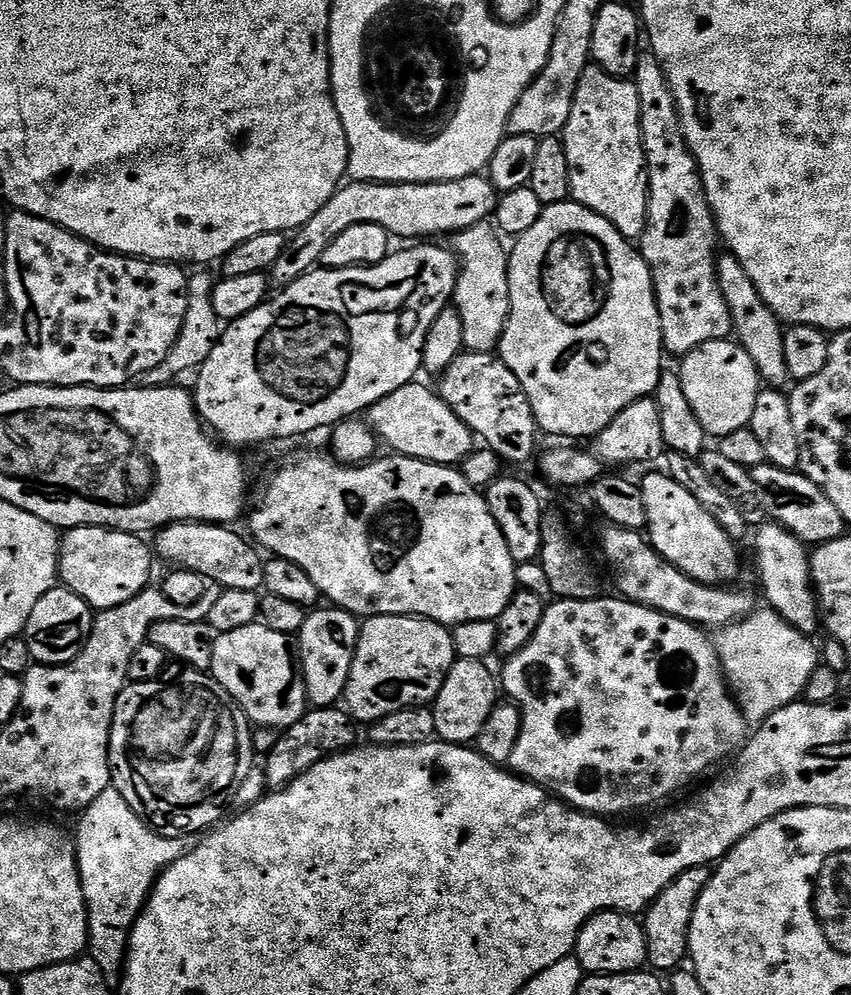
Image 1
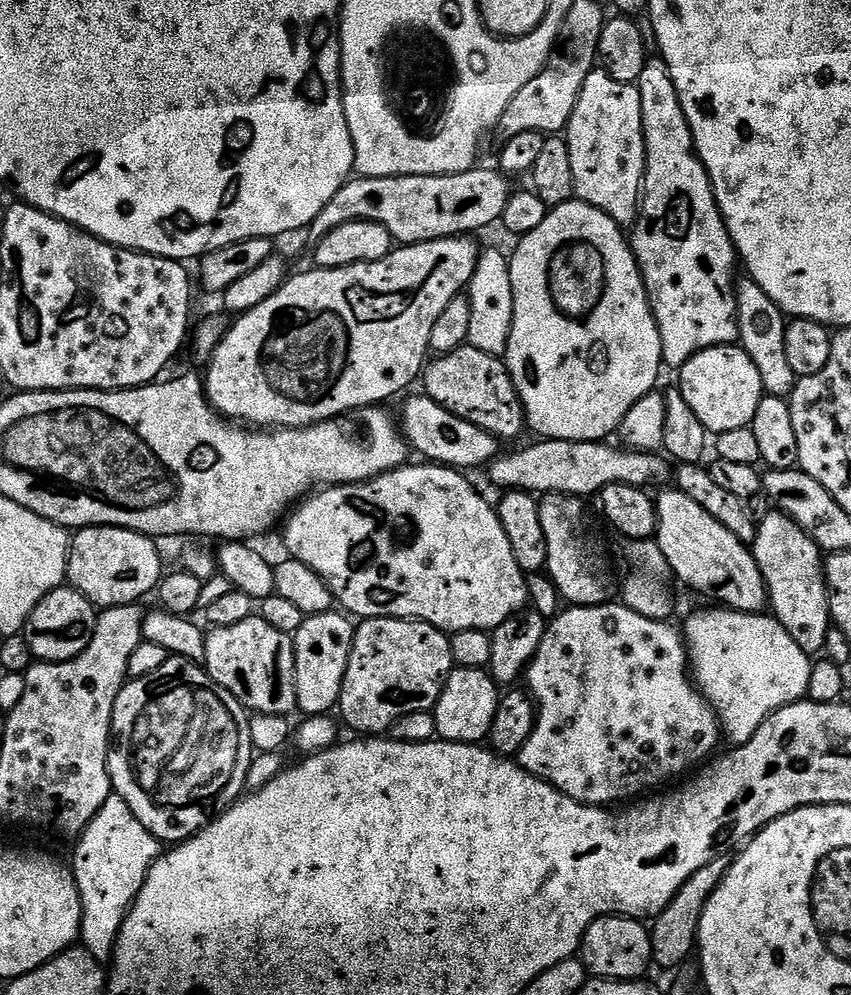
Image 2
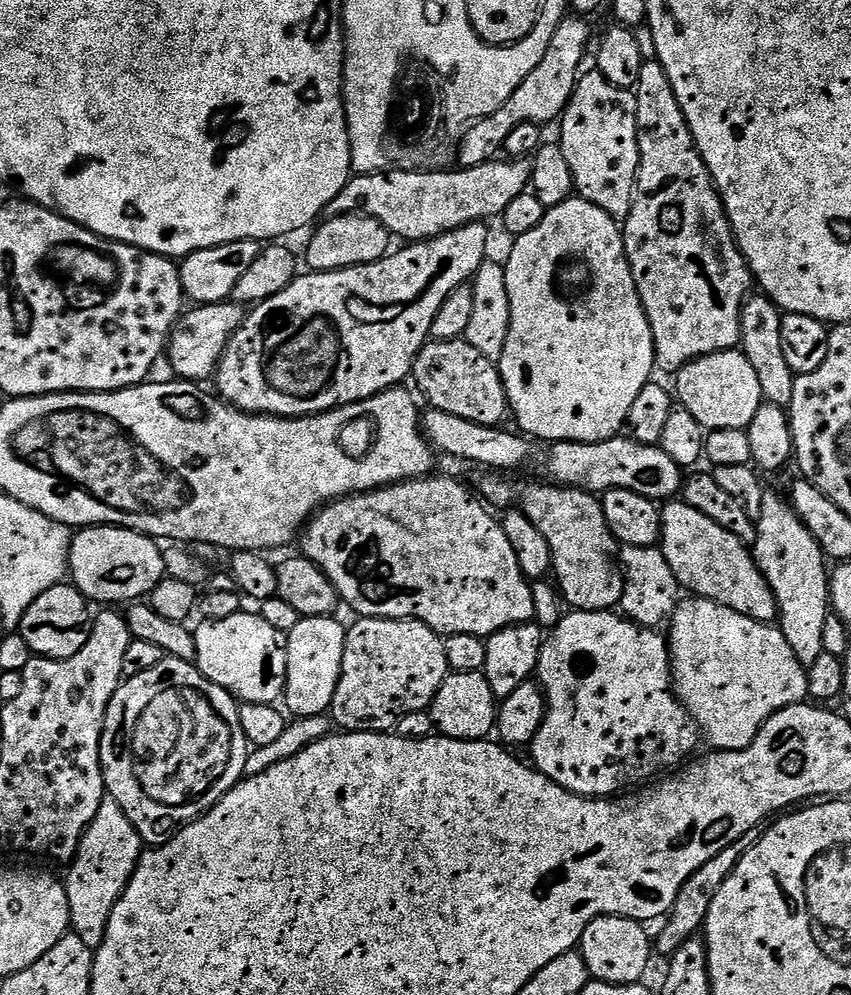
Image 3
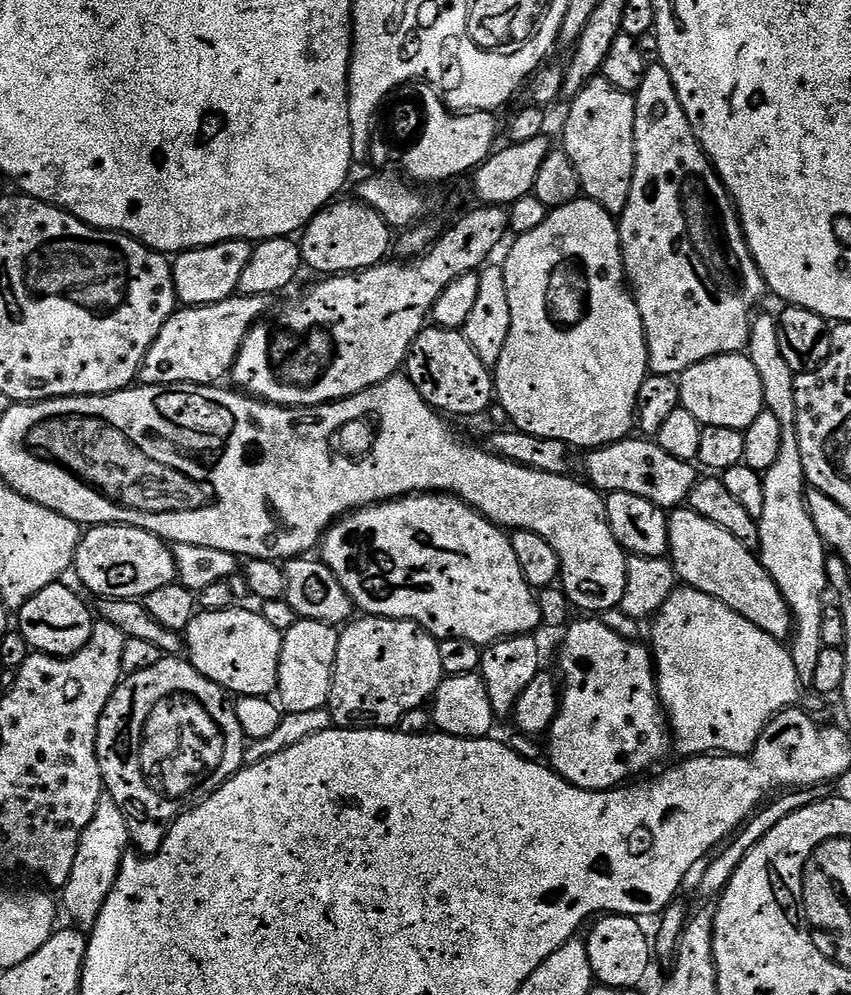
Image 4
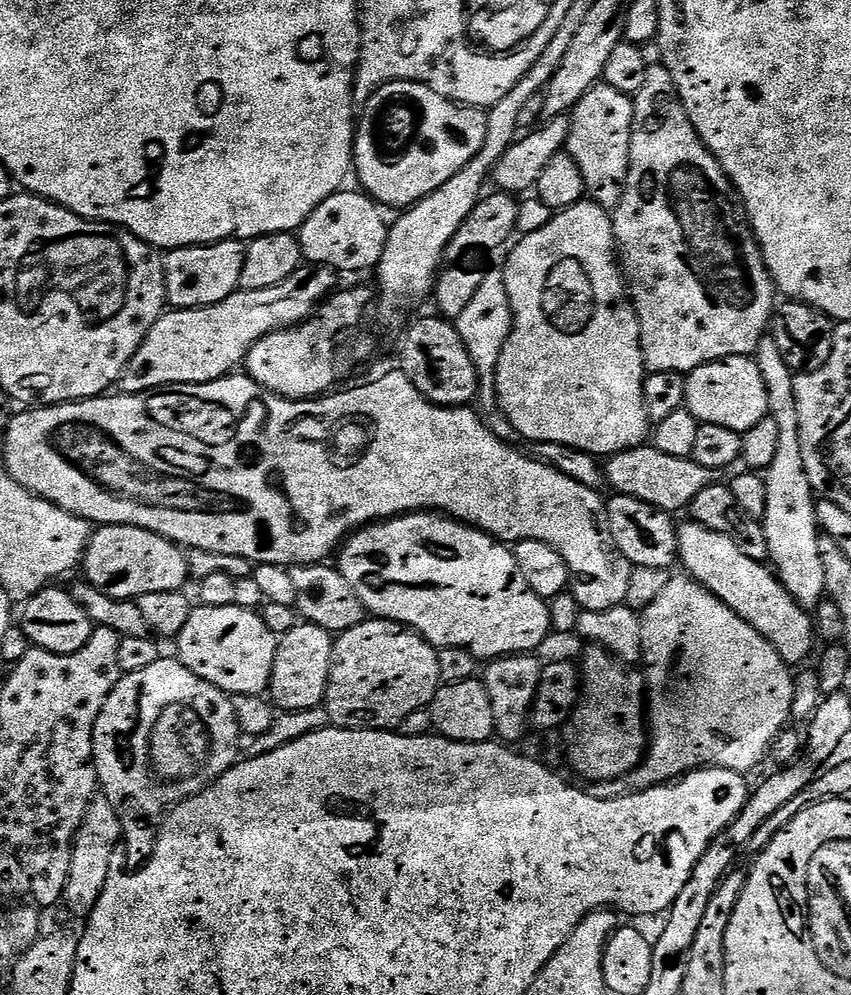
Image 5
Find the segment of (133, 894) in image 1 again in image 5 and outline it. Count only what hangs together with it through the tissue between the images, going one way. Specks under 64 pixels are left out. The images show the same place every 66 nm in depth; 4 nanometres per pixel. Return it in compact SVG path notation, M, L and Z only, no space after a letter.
M107 798L93 800L88 808L86 818L76 835L76 841L72 844L72 857L70 858L70 874L66 882L63 903L74 915L86 918L94 910L98 898L104 889L104 883L108 877L108 871L114 866L112 851L116 843L122 840L122 821L117 816L114 806Z

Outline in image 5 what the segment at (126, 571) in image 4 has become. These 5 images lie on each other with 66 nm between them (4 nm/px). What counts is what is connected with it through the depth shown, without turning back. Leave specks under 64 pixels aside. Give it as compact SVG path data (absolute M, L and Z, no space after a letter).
M129 524L97 527L88 542L88 549L84 551L83 568L88 575L85 576L87 583L110 594L115 600L136 600L142 594L158 594L162 590L178 592L190 580L188 558L181 545Z

